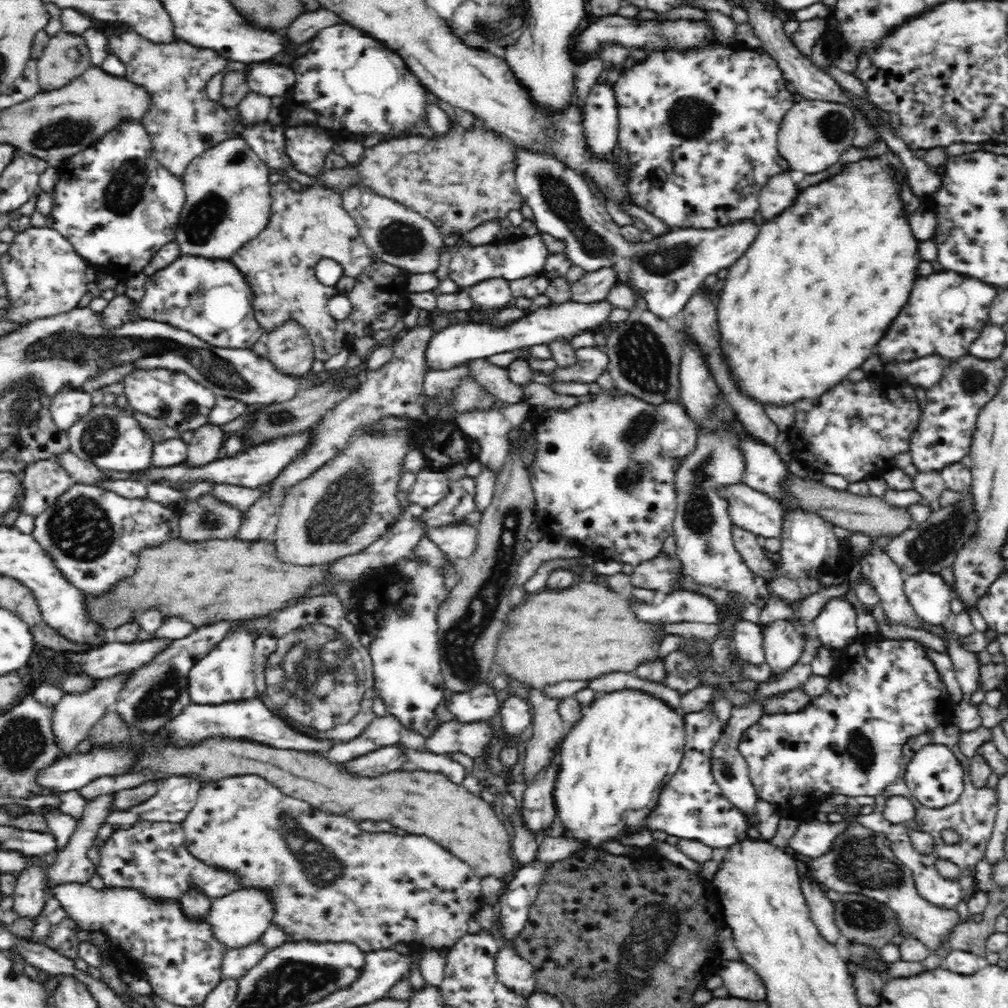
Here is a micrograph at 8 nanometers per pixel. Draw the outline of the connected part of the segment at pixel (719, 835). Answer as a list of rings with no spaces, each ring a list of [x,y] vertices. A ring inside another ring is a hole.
[[[711,706],[681,713],[685,730],[684,756],[670,782],[660,792],[658,806],[650,814],[651,831],[664,831],[672,836],[697,840],[712,848],[728,848],[748,839],[750,819],[732,803],[712,772],[712,748],[722,738],[724,726]]]

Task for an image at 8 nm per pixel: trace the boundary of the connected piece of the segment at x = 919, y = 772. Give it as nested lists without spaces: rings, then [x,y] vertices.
[[[926,744],[914,754],[905,770],[904,781],[912,796],[930,808],[940,808],[952,804],[964,792],[964,768],[953,750],[944,744]]]

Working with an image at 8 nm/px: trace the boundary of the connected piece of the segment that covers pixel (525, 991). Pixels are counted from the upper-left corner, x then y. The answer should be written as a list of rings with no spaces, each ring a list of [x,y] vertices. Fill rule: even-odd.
[[[501,947],[496,954],[495,973],[498,980],[518,996],[527,998],[536,992],[534,967],[512,947]]]

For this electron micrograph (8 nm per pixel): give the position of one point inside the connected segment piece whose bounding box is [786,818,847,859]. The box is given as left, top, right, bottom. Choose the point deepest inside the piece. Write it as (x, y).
(812, 838)

